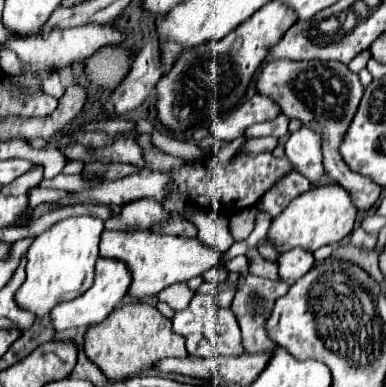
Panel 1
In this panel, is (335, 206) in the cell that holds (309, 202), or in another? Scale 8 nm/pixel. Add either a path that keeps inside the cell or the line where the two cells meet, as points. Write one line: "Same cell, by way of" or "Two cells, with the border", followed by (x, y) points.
Same cell, by way of (333, 204)

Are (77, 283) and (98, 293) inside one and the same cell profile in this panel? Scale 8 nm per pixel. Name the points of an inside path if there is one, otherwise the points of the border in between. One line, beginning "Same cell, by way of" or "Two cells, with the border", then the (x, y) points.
Two cells, with the border (48, 317), (49, 312), (58, 303), (73, 301), (75, 298), (78, 298), (78, 295), (84, 294), (89, 290), (93, 285), (94, 267), (100, 257)

